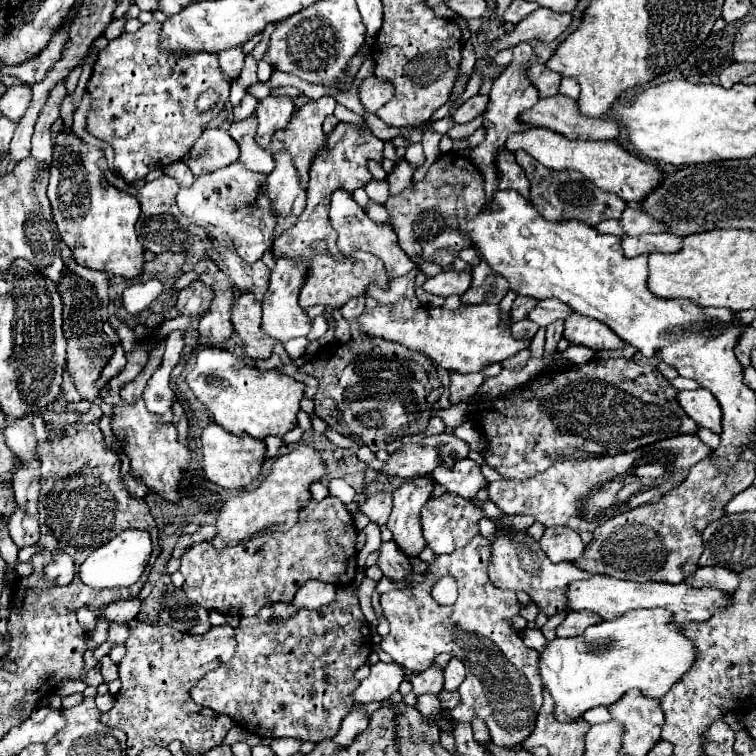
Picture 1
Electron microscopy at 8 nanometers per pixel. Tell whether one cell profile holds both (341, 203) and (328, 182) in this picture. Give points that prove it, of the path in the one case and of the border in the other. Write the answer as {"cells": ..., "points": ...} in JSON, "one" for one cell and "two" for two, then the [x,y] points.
{"cells":"two","points":[[344,257],[337,246],[338,234],[332,227],[329,210],[334,191],[344,190],[352,194]]}

